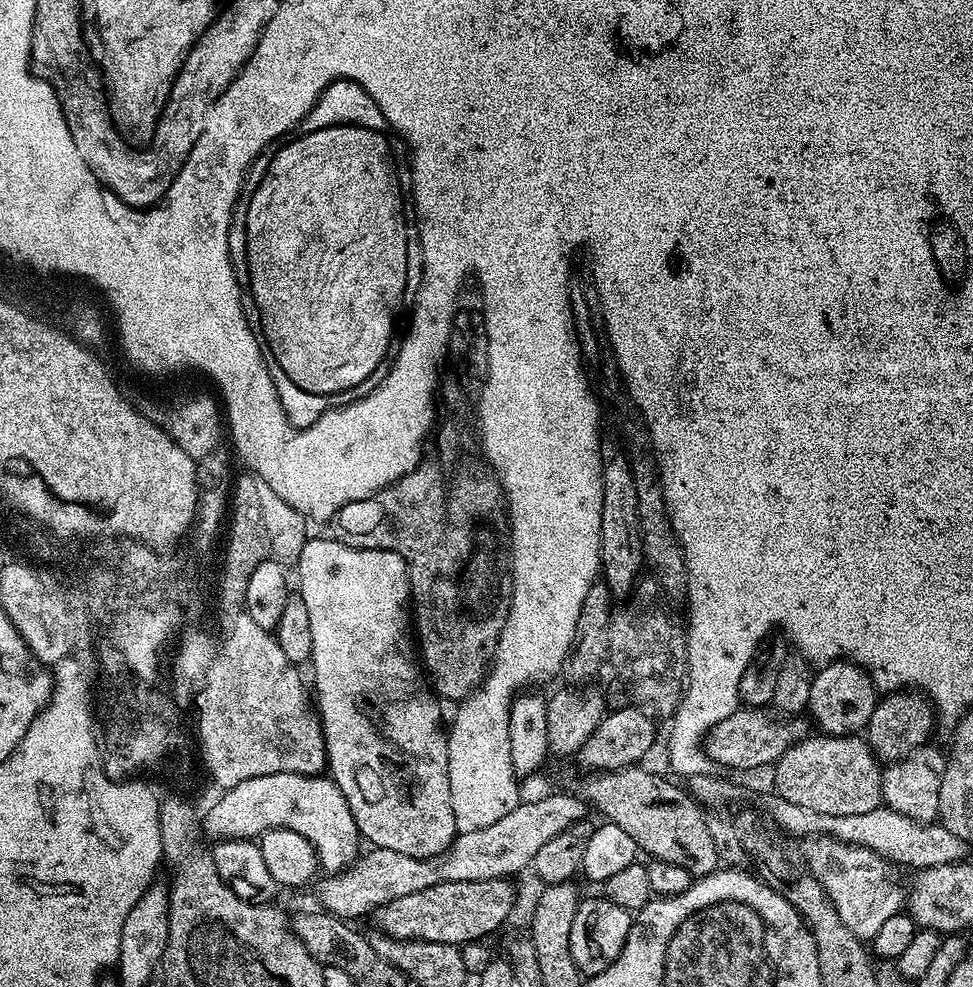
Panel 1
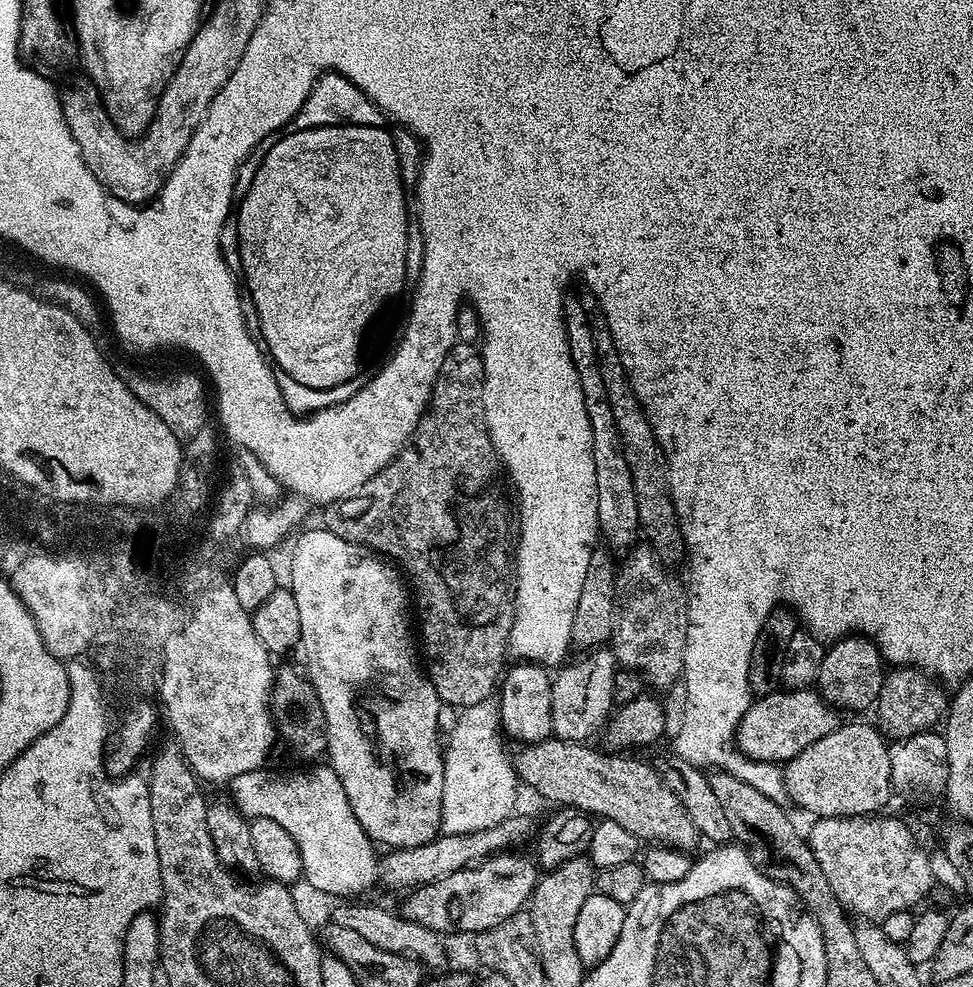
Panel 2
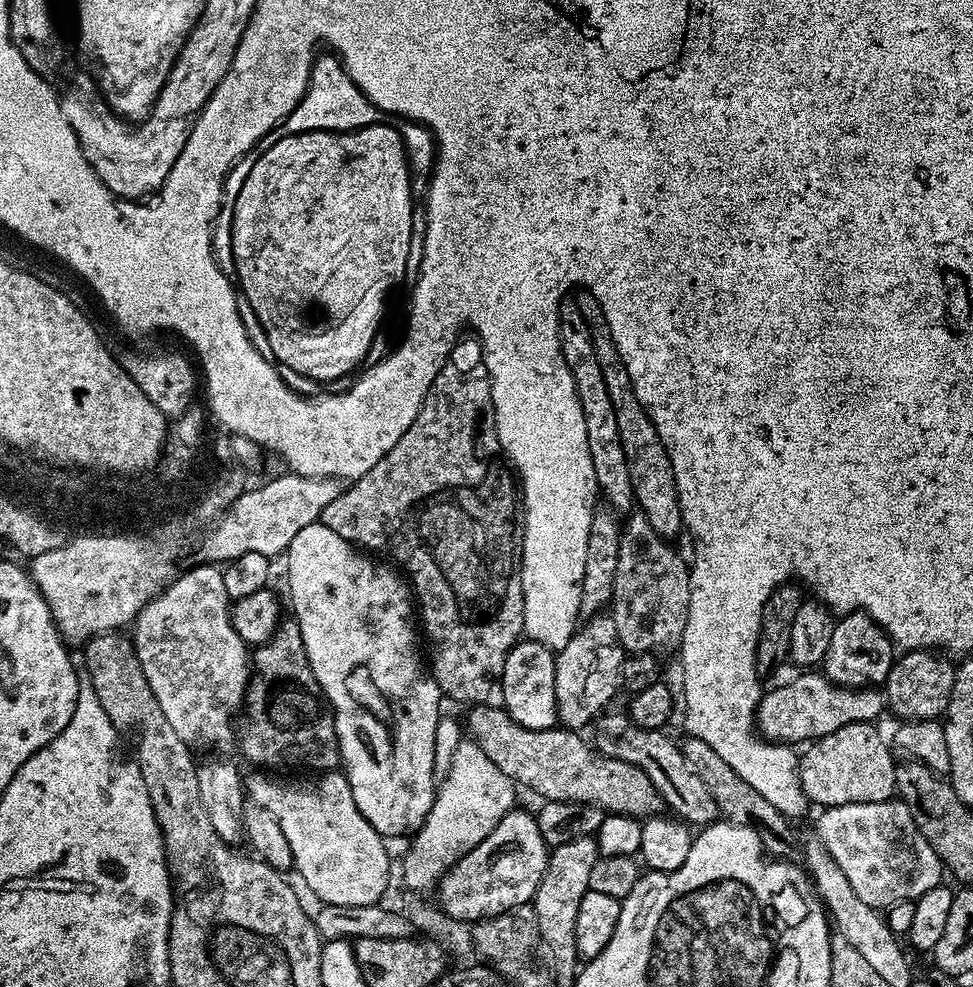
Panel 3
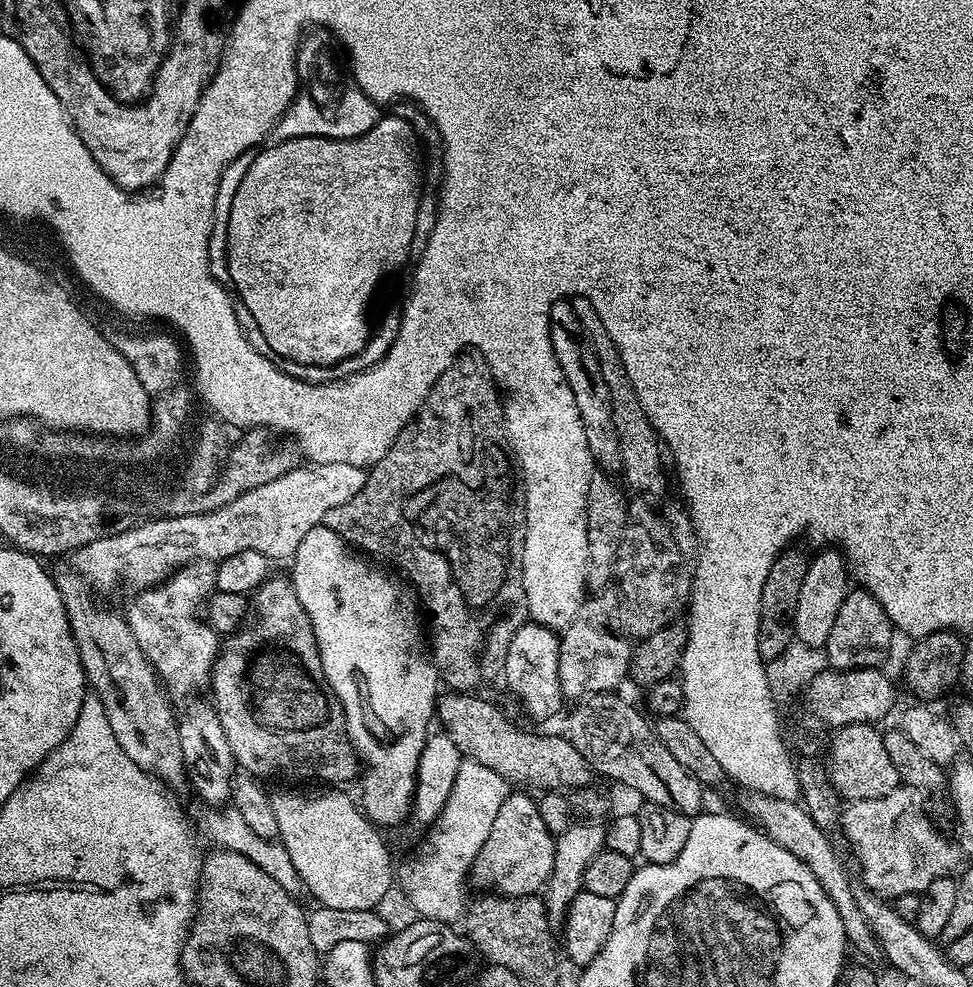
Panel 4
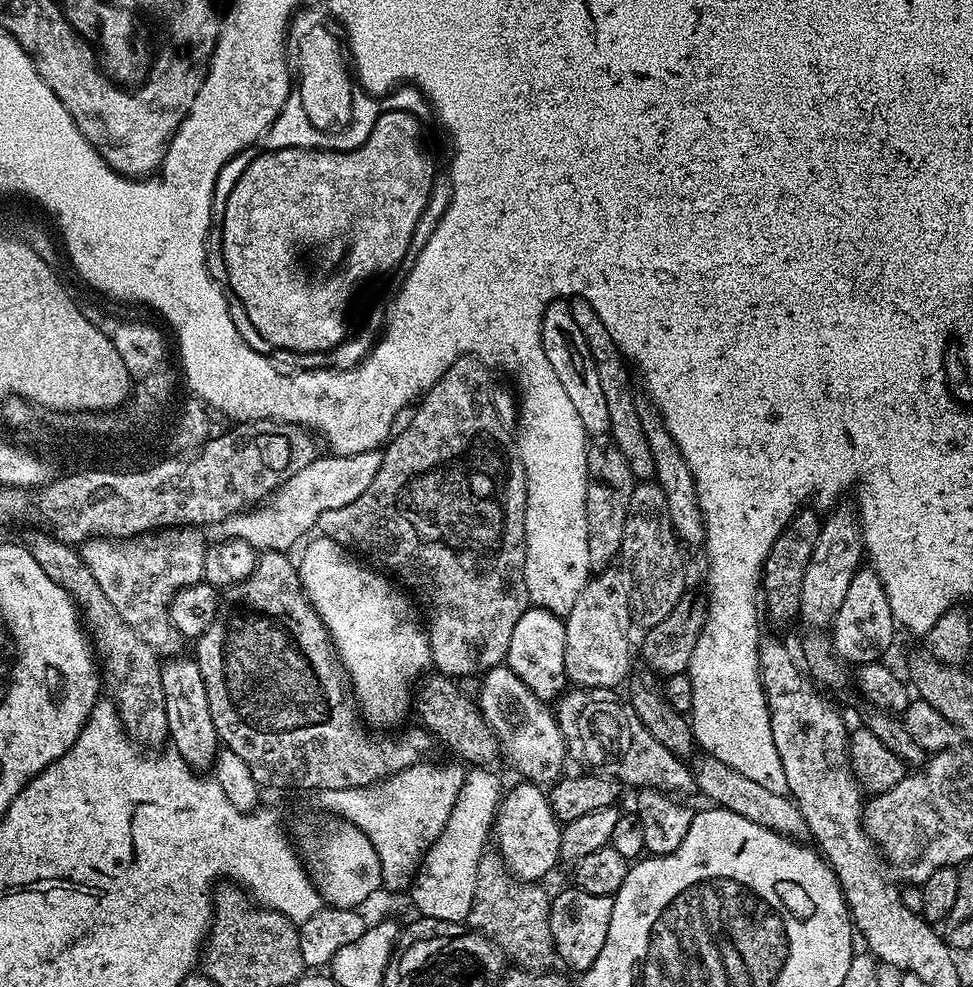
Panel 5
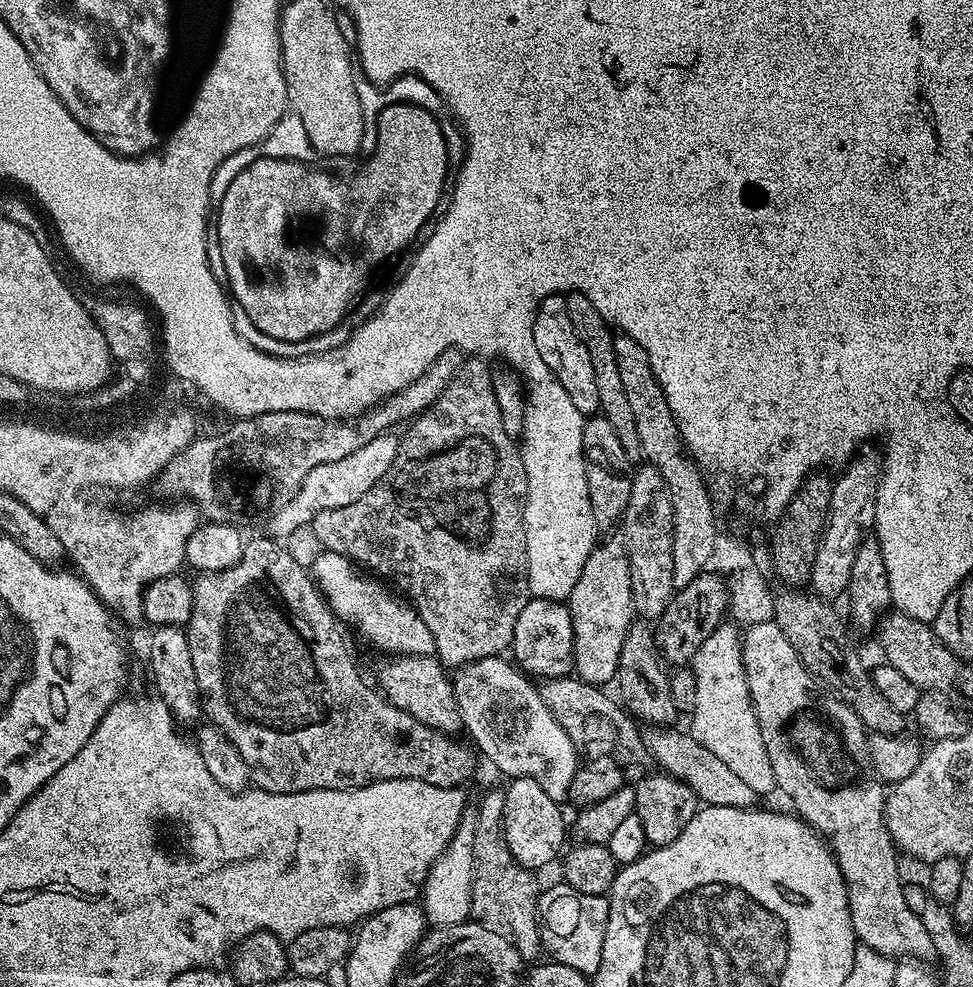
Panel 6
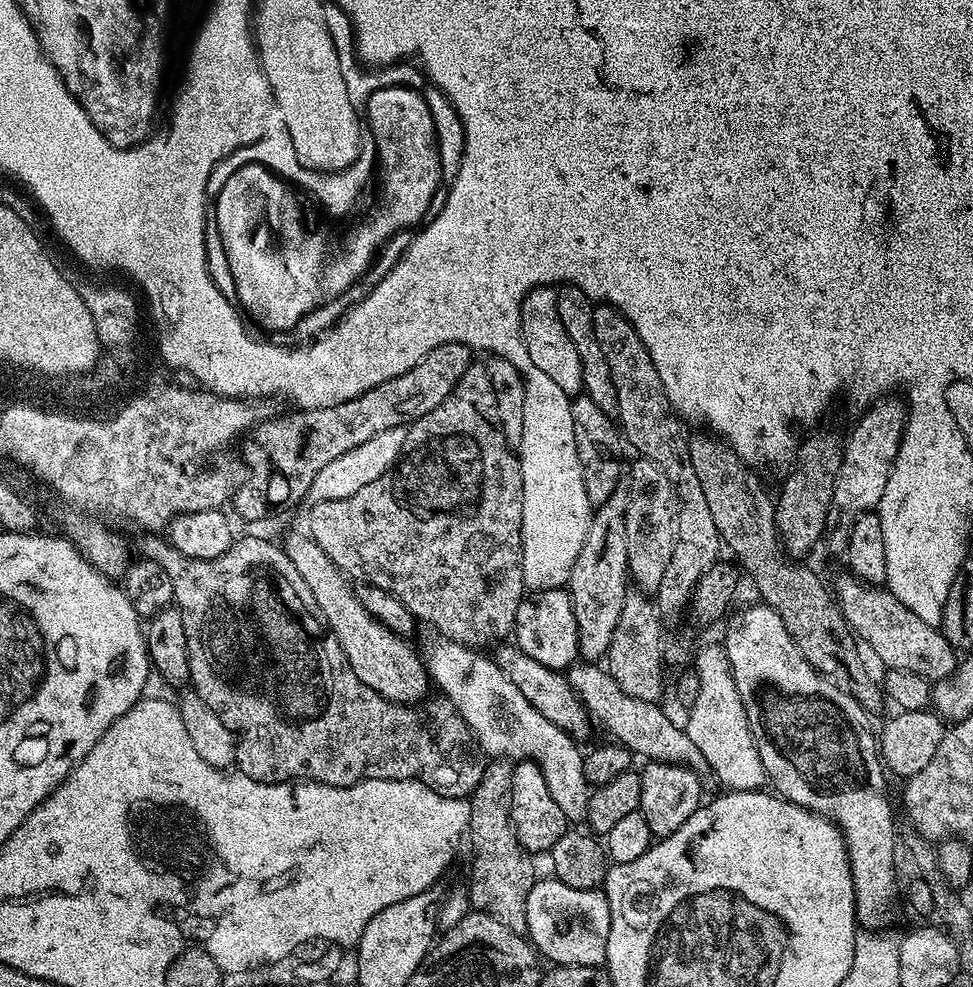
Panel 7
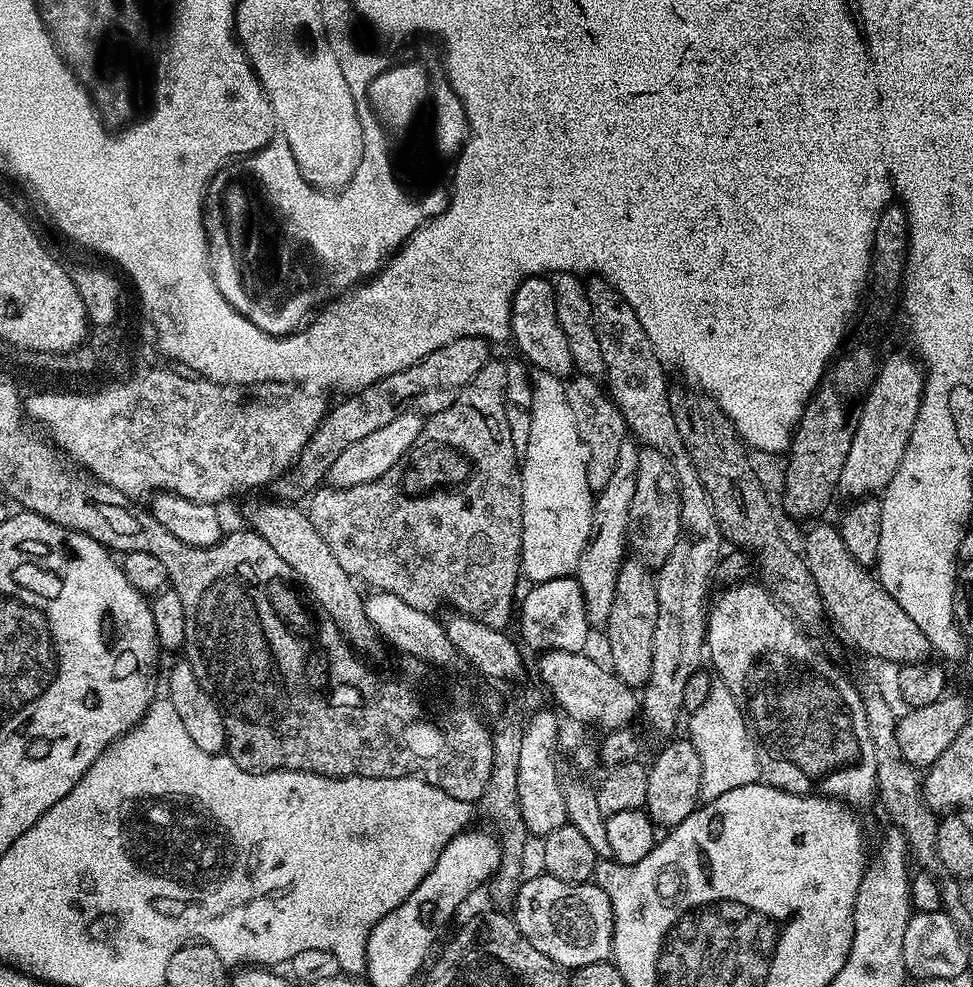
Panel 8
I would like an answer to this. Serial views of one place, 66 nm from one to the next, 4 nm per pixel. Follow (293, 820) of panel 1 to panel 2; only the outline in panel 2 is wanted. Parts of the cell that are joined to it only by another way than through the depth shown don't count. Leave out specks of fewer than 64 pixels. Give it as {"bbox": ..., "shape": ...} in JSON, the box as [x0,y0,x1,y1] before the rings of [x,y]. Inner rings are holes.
{"bbox":[230,766,381,898],"shape":[[[330,766],[312,768],[309,772],[267,772],[267,767],[249,770],[239,774],[230,783],[231,799],[245,817],[257,820],[270,818],[270,822],[278,822],[290,838],[298,846],[302,854],[302,876],[312,888],[325,892],[336,898],[356,898],[359,892],[364,892],[380,880],[381,861],[376,860],[377,845],[368,837],[366,830],[354,818],[354,810],[350,810],[350,798],[346,798],[346,790],[342,790],[342,782],[338,774]]]}

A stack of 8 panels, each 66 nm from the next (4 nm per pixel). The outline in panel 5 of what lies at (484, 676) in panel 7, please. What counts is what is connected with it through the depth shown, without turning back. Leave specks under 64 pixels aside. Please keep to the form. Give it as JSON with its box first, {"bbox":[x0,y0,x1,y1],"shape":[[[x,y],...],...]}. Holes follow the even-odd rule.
{"bbox":[478,666,566,786],"shape":[[[506,666],[492,668],[483,673],[478,707],[488,728],[496,736],[502,756],[505,756],[525,781],[541,786],[551,786],[565,771],[566,745],[564,736],[556,724],[553,709],[539,700],[525,684]]]}

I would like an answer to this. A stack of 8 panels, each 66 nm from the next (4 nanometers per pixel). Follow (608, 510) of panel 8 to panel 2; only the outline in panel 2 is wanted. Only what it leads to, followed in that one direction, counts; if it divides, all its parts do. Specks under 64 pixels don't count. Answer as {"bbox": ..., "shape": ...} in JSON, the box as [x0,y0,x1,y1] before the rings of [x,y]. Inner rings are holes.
{"bbox":[550,646,618,741],"shape":[[[597,646],[581,660],[565,663],[560,673],[552,676],[552,697],[550,698],[550,718],[552,736],[558,740],[587,741],[605,727],[606,721],[613,715],[612,695],[617,688],[618,665],[611,647]]]}

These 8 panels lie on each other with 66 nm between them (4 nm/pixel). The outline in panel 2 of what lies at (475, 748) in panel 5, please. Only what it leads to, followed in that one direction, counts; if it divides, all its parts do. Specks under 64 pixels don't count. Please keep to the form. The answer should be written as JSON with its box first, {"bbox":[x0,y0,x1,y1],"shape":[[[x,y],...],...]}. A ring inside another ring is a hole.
{"bbox":[514,738,702,853],"shape":[[[549,738],[538,742],[537,744],[525,744],[519,750],[520,753],[515,753],[514,756],[514,767],[516,770],[516,775],[521,781],[524,780],[537,792],[540,796],[545,796],[550,803],[556,804],[552,806],[563,806],[565,808],[576,808],[580,812],[587,812],[589,816],[593,818],[603,818],[609,820],[610,822],[618,822],[618,826],[623,826],[625,830],[630,830],[630,834],[634,834],[637,840],[641,842],[647,842],[647,840],[652,840],[648,842],[655,842],[657,845],[665,846],[667,848],[678,848],[682,852],[691,853],[693,851],[692,847],[696,843],[701,843],[702,837],[698,829],[695,828],[694,822],[691,821],[690,814],[684,808],[682,802],[679,800],[678,794],[674,792],[671,786],[668,785],[665,777],[661,775],[660,772],[656,773],[654,769],[648,764],[643,764],[640,760],[631,760],[631,755],[628,754],[609,754],[607,751],[601,750],[599,752],[596,748],[587,748],[589,745],[584,742],[577,742],[574,740],[558,740],[555,738]]]}

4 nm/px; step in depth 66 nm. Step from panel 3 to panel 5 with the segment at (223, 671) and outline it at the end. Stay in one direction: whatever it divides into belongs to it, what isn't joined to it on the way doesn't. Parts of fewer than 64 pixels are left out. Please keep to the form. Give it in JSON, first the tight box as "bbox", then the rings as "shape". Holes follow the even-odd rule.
{"bbox":[78,529,205,656],"shape":[[[165,529],[155,533],[153,536],[142,538],[115,538],[115,537],[92,537],[79,545],[78,551],[90,568],[94,579],[98,581],[103,594],[114,605],[122,620],[147,645],[160,656],[179,655],[182,648],[182,635],[173,625],[169,618],[167,608],[170,601],[178,590],[190,585],[201,583],[204,580],[205,560],[203,557],[203,545],[196,538],[184,534],[182,530]]]}

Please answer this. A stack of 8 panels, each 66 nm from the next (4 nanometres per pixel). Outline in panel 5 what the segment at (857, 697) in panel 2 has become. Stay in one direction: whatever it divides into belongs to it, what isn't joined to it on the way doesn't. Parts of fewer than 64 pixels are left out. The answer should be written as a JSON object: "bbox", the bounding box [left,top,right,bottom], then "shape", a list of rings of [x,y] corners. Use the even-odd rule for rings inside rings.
{"bbox":[831,566,898,665],"shape":[[[870,566],[859,567],[847,587],[842,606],[839,606],[836,616],[831,620],[832,648],[845,665],[875,664],[883,657],[880,655],[891,646],[896,632],[898,625],[890,610],[890,598],[886,598],[886,590],[878,574]]]}

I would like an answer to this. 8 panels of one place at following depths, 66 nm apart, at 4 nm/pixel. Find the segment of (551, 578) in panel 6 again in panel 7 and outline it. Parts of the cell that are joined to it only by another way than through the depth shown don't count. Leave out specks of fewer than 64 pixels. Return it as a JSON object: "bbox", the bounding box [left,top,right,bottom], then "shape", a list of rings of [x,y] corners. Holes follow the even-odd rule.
{"bbox":[486,350,594,593],"shape":[[[526,350],[526,354],[522,356],[522,364],[517,368],[510,362],[506,362],[499,358],[492,358],[489,359],[489,361],[487,361],[486,367],[490,374],[490,382],[494,386],[500,426],[504,429],[504,437],[509,446],[514,450],[518,449],[520,469],[522,470],[522,538],[524,539],[522,542],[522,578],[524,579],[524,586],[529,593],[550,590],[551,588],[564,588],[570,578],[570,570],[574,566],[574,558],[578,558],[578,552],[582,550],[582,544],[586,542],[586,534],[588,533],[588,527],[592,521],[592,514],[594,511],[593,504],[588,501],[586,482],[582,480],[582,466],[578,458],[578,446],[574,440],[572,400],[563,392],[562,388],[545,373],[545,371],[538,370],[538,367],[531,364],[528,350]]]}

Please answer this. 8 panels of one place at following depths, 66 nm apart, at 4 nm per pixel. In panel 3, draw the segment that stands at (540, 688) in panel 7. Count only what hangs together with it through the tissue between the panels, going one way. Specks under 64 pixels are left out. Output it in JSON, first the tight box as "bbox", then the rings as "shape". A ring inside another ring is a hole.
{"bbox":[594,713,719,826],"shape":[[[627,713],[601,715],[595,723],[596,740],[594,739],[597,751],[604,756],[614,757],[618,761],[628,762],[643,770],[656,785],[659,794],[665,800],[665,805],[675,811],[679,819],[684,820],[692,826],[707,826],[719,819],[717,803],[714,802],[710,790],[698,779],[691,767],[689,767],[679,745],[673,742],[659,730],[644,730],[633,725],[632,719]]]}

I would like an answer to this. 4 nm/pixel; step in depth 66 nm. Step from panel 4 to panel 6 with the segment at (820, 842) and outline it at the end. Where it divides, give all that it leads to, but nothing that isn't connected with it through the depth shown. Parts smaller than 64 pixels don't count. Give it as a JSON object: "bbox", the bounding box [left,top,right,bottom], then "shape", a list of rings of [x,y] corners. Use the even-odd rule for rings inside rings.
{"bbox":[643,726,758,808],"shape":[[[648,726],[643,729],[644,744],[648,748],[649,757],[660,764],[659,767],[669,776],[676,776],[694,790],[697,801],[707,806],[734,806],[735,808],[751,808],[757,803],[758,793],[750,790],[726,762],[718,759],[718,754],[706,750],[702,742],[698,742],[687,731],[679,732],[676,726]]]}

